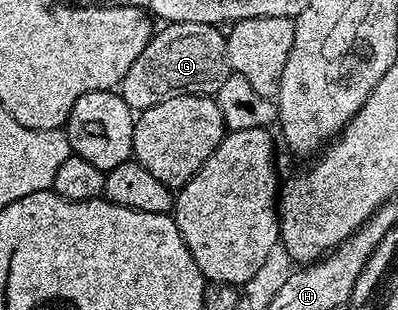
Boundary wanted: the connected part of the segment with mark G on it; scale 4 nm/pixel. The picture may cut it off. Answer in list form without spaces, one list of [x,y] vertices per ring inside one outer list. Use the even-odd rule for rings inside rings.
[[[167,23],[150,37],[148,46],[128,66],[120,85],[120,94],[132,110],[151,108],[177,96],[214,96],[231,74],[226,60],[226,36],[212,24]]]

